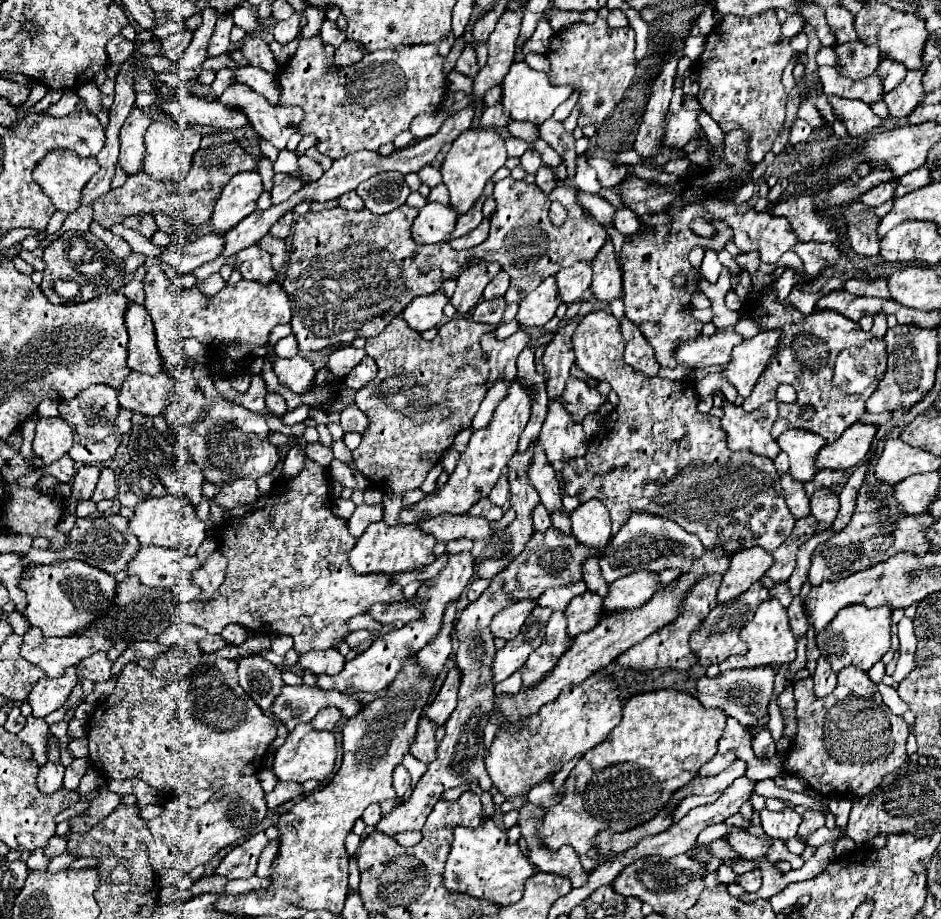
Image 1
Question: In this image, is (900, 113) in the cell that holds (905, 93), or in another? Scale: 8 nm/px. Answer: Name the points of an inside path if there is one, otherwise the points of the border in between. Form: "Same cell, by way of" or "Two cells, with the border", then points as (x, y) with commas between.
Same cell, by way of (905, 111)

